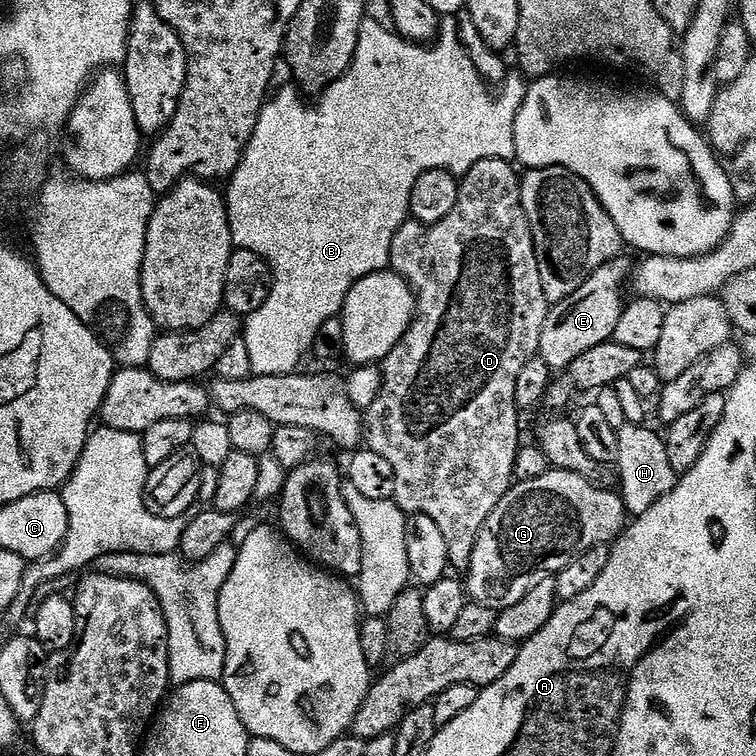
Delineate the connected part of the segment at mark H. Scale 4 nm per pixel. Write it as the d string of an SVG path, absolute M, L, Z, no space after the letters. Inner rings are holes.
M626 423L617 431L618 458L615 467L618 469L618 492L624 497L625 509L633 517L642 515L654 502L658 502L670 490L675 488L678 474L670 466L670 454L666 454L664 436L651 432L643 423Z

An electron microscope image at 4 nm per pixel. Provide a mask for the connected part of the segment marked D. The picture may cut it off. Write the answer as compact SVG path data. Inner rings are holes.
M506 160L478 162L478 166L470 169L459 181L458 202L454 206L454 210L450 210L450 214L446 214L446 218L442 218L442 222L427 228L425 225L419 224L417 220L409 219L398 230L398 234L394 234L394 242L390 250L390 268L412 288L416 298L416 315L412 317L412 324L409 326L408 332L398 342L398 346L394 346L394 350L390 350L388 357L382 361L380 393L374 398L374 402L367 408L366 415L363 417L367 451L386 458L386 462L390 462L394 472L400 472L400 480L404 480L404 484L400 484L400 496L403 497L399 502L400 507L409 513L420 513L434 520L446 540L449 565L453 569L457 568L460 574L467 573L470 558L474 554L474 546L478 542L478 534L490 518L494 506L498 506L498 502L502 502L502 498L514 483L516 453L522 447L522 441L520 441L521 413L516 406L516 383L518 374L522 374L526 362L530 359L528 344L539 345L544 323L550 311L550 301L542 290L542 278L536 261L536 247L532 241L532 228L528 225L528 215L522 206L521 177L518 172L516 176L512 166ZM472 238L482 238L482 240L492 238L498 244L498 252L494 252L494 260L492 258L490 260L472 258Z

